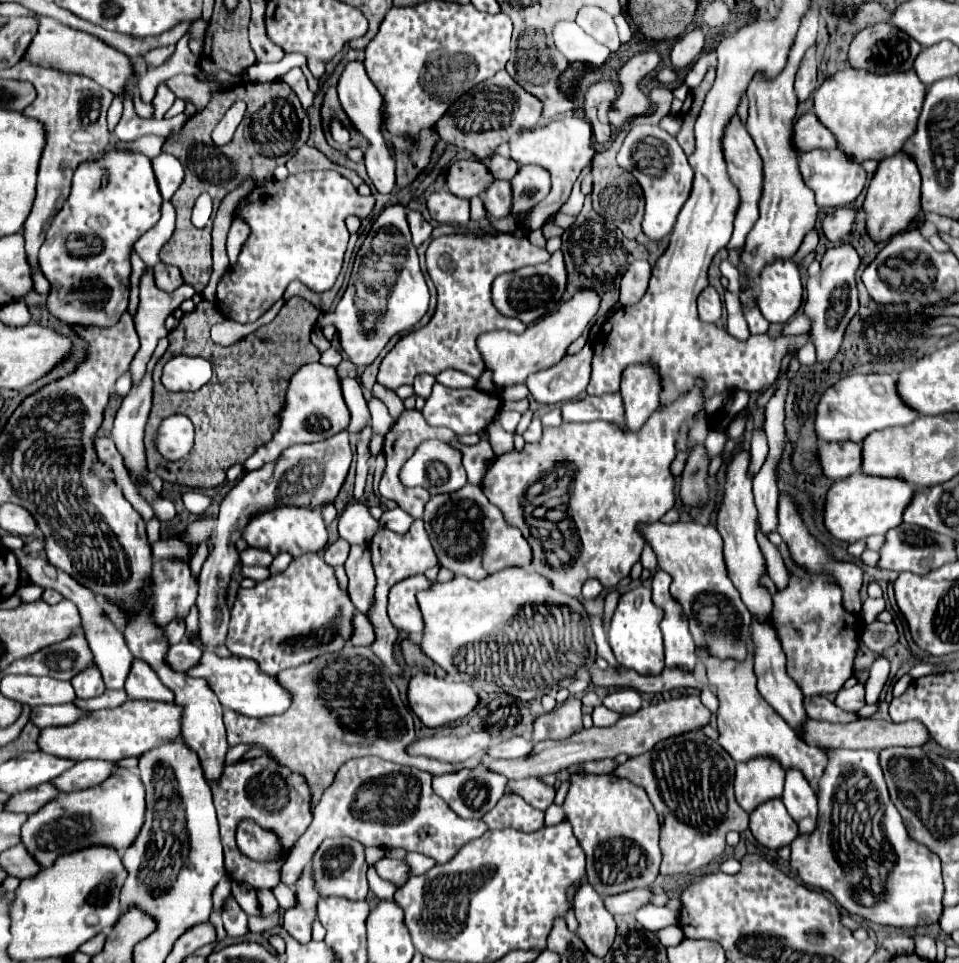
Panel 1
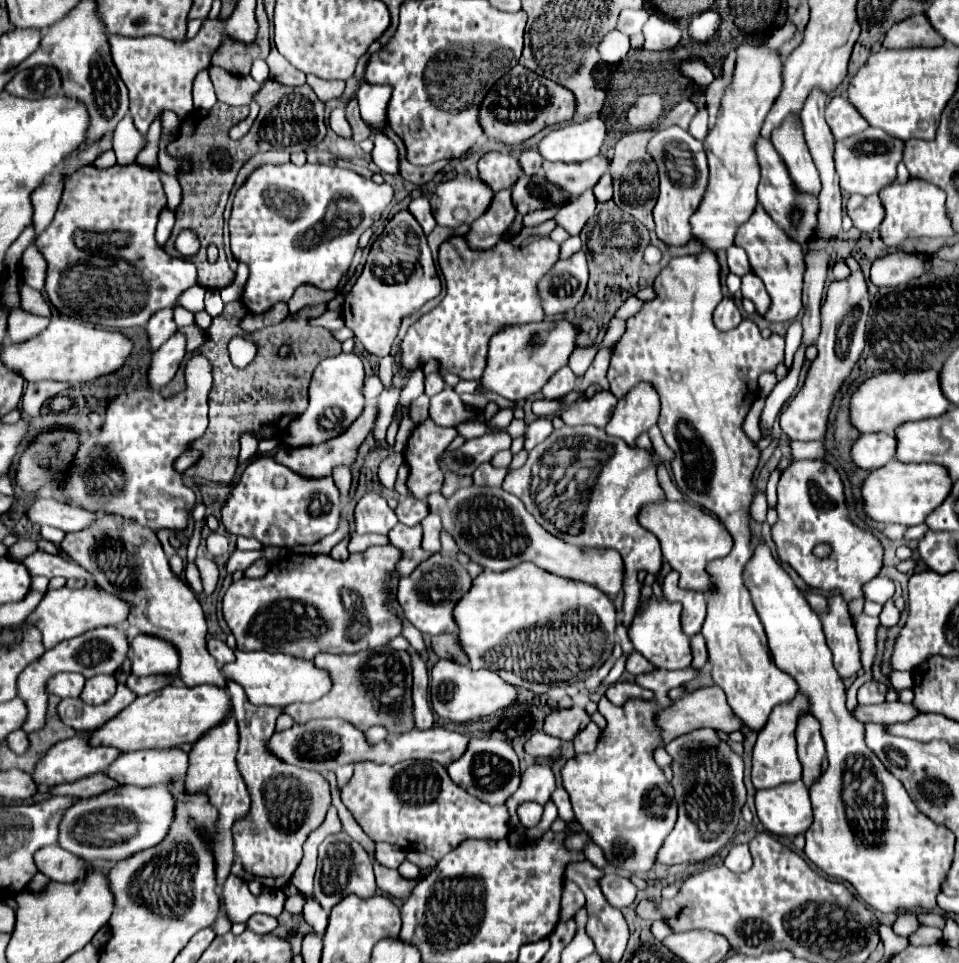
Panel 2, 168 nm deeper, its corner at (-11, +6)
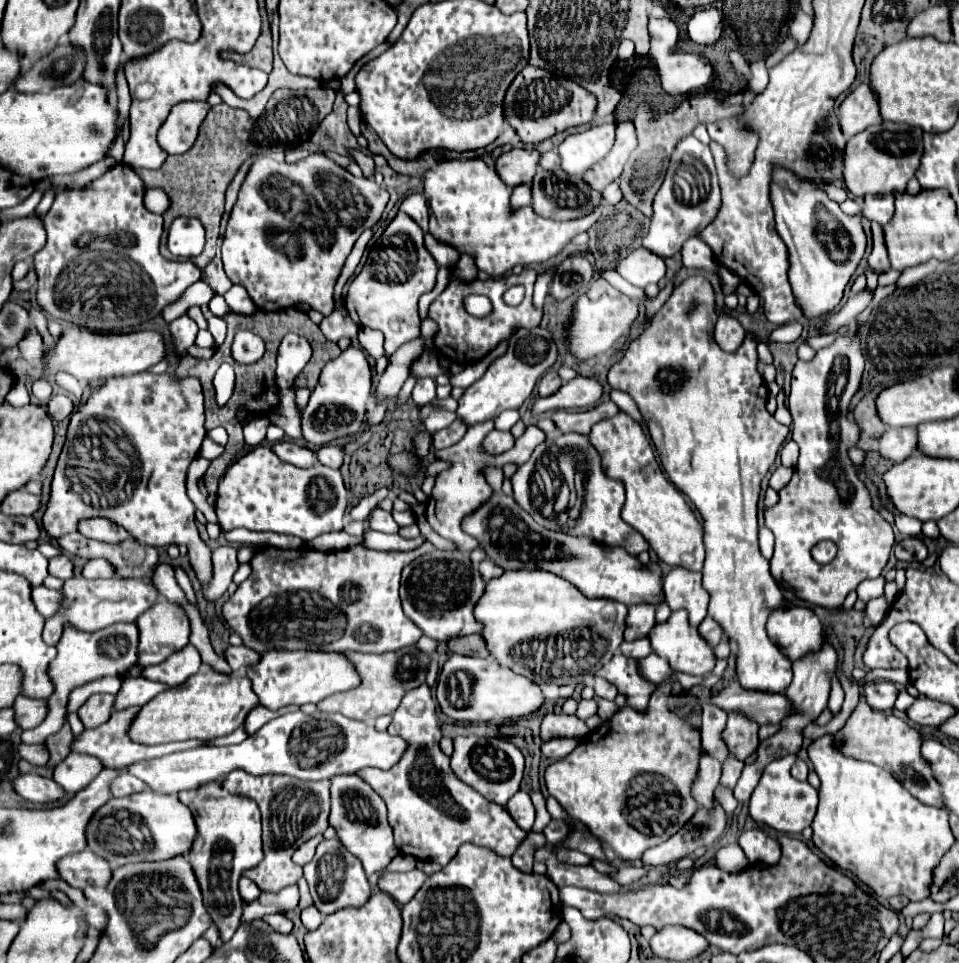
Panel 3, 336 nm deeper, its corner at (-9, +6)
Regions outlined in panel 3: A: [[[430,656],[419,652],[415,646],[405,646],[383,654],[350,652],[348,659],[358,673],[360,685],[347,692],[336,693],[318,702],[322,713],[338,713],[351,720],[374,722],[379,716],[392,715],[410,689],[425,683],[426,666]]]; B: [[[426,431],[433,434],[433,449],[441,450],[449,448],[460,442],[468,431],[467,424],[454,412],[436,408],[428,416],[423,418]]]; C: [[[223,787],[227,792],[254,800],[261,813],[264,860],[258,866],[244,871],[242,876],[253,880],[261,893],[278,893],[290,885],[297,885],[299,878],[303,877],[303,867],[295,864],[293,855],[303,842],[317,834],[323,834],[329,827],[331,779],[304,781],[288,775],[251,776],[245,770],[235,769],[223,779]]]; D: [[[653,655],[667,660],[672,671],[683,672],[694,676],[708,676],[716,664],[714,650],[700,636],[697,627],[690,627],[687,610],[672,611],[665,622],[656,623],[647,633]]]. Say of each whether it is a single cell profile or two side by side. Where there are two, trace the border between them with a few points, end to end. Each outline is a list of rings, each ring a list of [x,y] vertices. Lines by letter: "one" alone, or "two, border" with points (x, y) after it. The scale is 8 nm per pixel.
A: one
B: two, border (457, 416), (448, 426), (432, 433)
C: one
D: one

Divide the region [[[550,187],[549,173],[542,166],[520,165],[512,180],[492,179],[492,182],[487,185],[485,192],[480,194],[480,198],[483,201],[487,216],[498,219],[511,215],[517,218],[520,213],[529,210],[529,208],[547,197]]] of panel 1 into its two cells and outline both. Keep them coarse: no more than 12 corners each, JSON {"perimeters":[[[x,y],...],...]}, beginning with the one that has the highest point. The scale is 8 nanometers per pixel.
{"perimeters":[[[520,165],[510,180],[517,218],[550,192],[542,166]],[[492,179],[480,194],[487,216],[510,215],[510,181]]]}

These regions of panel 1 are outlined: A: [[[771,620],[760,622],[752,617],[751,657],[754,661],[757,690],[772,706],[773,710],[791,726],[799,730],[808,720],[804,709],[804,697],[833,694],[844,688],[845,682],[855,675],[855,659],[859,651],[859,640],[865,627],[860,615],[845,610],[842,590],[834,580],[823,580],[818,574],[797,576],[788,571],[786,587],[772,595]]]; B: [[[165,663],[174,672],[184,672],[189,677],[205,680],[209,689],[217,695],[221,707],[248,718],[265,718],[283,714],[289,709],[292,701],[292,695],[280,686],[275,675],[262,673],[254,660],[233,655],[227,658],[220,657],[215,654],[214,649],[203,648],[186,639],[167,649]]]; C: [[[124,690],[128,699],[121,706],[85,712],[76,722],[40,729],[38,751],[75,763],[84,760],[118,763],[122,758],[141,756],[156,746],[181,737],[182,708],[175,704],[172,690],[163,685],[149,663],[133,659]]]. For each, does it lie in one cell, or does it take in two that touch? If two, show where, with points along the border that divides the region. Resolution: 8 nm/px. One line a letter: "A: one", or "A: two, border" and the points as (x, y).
A: two, border (771, 620), (776, 638), (785, 657), (786, 673), (794, 681), (803, 697)
B: two, border (203, 648), (199, 660), (185, 672)
C: two, border (128, 699), (150, 699), (175, 704)

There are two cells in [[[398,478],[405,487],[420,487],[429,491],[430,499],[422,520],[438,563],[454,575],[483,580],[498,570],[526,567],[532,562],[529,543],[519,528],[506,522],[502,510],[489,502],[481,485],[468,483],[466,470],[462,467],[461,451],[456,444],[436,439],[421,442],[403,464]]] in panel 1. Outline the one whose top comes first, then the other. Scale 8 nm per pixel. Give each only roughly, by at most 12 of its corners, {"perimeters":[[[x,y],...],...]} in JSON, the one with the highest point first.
{"perimeters":[[[425,440],[403,464],[405,487],[433,496],[468,483],[461,451]],[[481,485],[430,495],[438,563],[483,580],[532,551]]]}

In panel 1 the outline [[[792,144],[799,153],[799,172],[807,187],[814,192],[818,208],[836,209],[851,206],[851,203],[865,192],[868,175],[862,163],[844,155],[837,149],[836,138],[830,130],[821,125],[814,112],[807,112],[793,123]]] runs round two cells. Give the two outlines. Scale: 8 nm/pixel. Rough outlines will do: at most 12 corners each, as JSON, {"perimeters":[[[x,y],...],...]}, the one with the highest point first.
{"perimeters":[[[811,111],[794,121],[799,154],[837,149],[836,138]],[[840,149],[799,155],[818,208],[851,206],[865,192],[862,163]]]}

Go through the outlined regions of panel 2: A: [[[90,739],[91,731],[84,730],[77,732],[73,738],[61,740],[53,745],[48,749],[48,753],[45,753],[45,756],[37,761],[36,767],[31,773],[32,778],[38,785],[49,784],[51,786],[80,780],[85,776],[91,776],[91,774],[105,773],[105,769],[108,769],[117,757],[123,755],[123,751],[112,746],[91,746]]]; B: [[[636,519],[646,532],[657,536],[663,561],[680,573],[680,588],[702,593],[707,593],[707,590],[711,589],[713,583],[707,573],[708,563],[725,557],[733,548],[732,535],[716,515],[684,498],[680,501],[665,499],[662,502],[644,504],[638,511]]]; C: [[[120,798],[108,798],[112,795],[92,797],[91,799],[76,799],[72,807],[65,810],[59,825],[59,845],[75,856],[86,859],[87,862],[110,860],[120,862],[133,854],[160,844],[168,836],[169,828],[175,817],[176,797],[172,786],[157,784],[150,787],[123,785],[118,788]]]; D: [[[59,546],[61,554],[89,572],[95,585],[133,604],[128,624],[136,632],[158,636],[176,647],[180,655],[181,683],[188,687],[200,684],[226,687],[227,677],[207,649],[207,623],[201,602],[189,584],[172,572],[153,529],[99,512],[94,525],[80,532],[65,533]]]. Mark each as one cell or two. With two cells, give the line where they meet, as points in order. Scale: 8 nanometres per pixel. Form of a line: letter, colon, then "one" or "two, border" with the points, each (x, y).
A: one
B: one
C: one
D: one

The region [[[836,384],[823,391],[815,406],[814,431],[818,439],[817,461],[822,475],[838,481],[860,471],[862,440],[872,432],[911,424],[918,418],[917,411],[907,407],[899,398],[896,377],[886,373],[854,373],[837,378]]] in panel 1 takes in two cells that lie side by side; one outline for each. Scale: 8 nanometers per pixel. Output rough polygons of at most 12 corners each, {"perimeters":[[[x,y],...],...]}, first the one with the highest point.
{"perimeters":[[[896,377],[837,378],[815,406],[818,441],[857,444],[911,424]],[[818,441],[822,475],[860,471],[862,443]]]}

